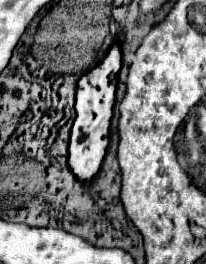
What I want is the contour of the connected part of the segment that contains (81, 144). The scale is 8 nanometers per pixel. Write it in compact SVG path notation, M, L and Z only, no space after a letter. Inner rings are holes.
M114 45L106 57L96 65L92 67L86 75L82 75L82 79L78 81L78 93L76 93L76 119L74 119L74 125L72 125L72 135L70 135L70 149L68 149L68 167L72 171L72 175L80 181L80 183L90 183L96 173L100 171L102 167L102 161L104 161L104 155L106 155L106 149L110 145L110 119L112 119L112 109L114 109L114 95L116 95L116 81L118 81L118 71L122 65L116 65L116 57L120 57L122 61L122 55L120 55L120 47Z

